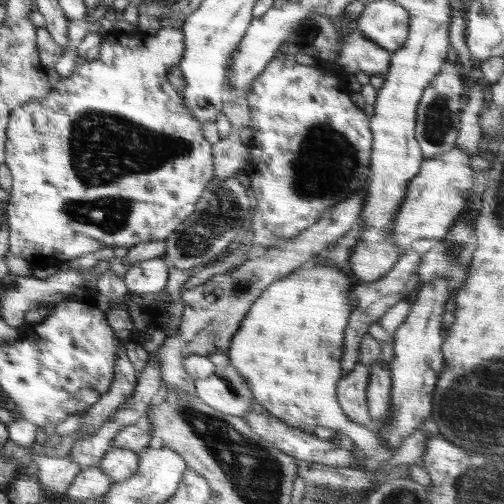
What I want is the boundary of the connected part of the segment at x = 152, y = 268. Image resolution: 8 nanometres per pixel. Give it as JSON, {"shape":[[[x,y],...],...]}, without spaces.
{"shape":[[[162,257],[131,264],[123,276],[130,293],[152,294],[165,289],[169,262]]]}

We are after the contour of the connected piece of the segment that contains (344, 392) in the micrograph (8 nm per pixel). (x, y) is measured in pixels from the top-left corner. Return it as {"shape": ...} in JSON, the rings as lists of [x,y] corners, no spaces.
{"shape":[[[356,363],[354,369],[337,382],[337,399],[350,421],[372,429],[366,394],[370,370],[370,367]]]}

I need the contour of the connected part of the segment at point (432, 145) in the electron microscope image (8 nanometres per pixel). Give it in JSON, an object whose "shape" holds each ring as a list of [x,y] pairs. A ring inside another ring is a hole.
{"shape":[[[447,59],[444,60],[440,72],[424,89],[418,103],[415,122],[415,138],[420,145],[424,159],[440,156],[454,147],[461,127],[461,114],[464,106],[460,99],[465,87],[465,80],[458,71],[456,63]]]}

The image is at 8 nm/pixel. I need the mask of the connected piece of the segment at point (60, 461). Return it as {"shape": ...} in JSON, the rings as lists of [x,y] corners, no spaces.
{"shape":[[[32,454],[31,460],[38,470],[39,484],[50,491],[50,495],[54,493],[54,502],[57,502],[56,497],[67,494],[76,474],[81,471],[71,454],[60,458]]]}

